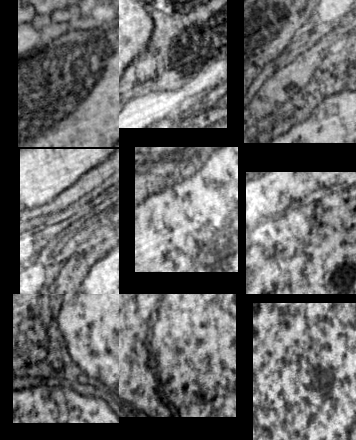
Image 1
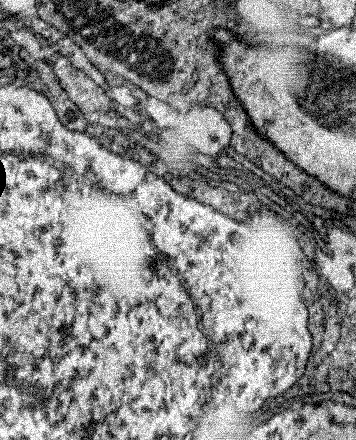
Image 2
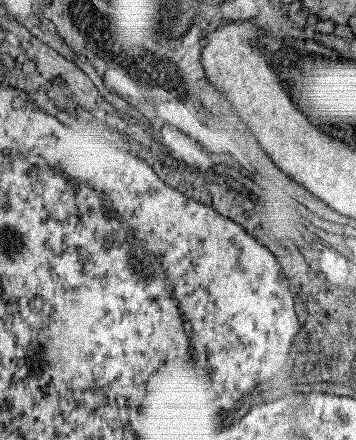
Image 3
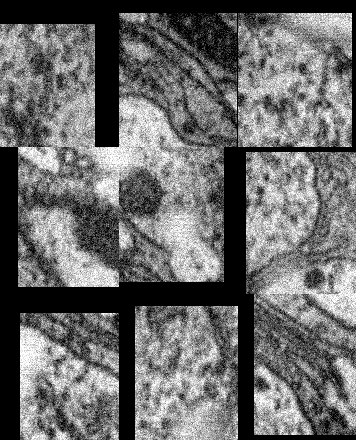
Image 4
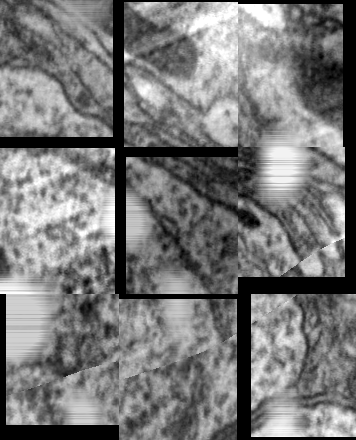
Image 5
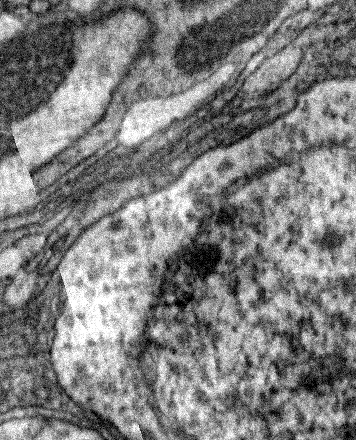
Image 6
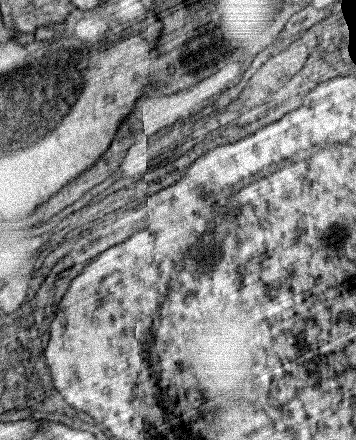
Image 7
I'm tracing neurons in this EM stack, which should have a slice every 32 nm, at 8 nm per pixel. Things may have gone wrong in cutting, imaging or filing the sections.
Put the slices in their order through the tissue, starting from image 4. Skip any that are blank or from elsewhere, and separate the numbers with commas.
4, 5, 2, 6, 7, 1, 3

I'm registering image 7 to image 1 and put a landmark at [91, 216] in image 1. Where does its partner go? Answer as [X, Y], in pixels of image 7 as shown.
[71, 230]

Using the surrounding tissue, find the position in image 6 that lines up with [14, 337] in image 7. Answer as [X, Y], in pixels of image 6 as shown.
[20, 334]

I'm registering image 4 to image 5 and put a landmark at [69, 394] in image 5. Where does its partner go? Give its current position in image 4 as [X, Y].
[57, 134]

